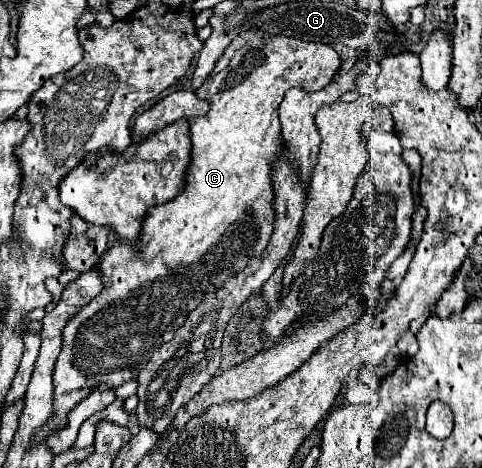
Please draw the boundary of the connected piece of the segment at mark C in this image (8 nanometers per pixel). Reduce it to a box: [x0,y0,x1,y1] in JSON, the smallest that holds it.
[33,31,341,443]

